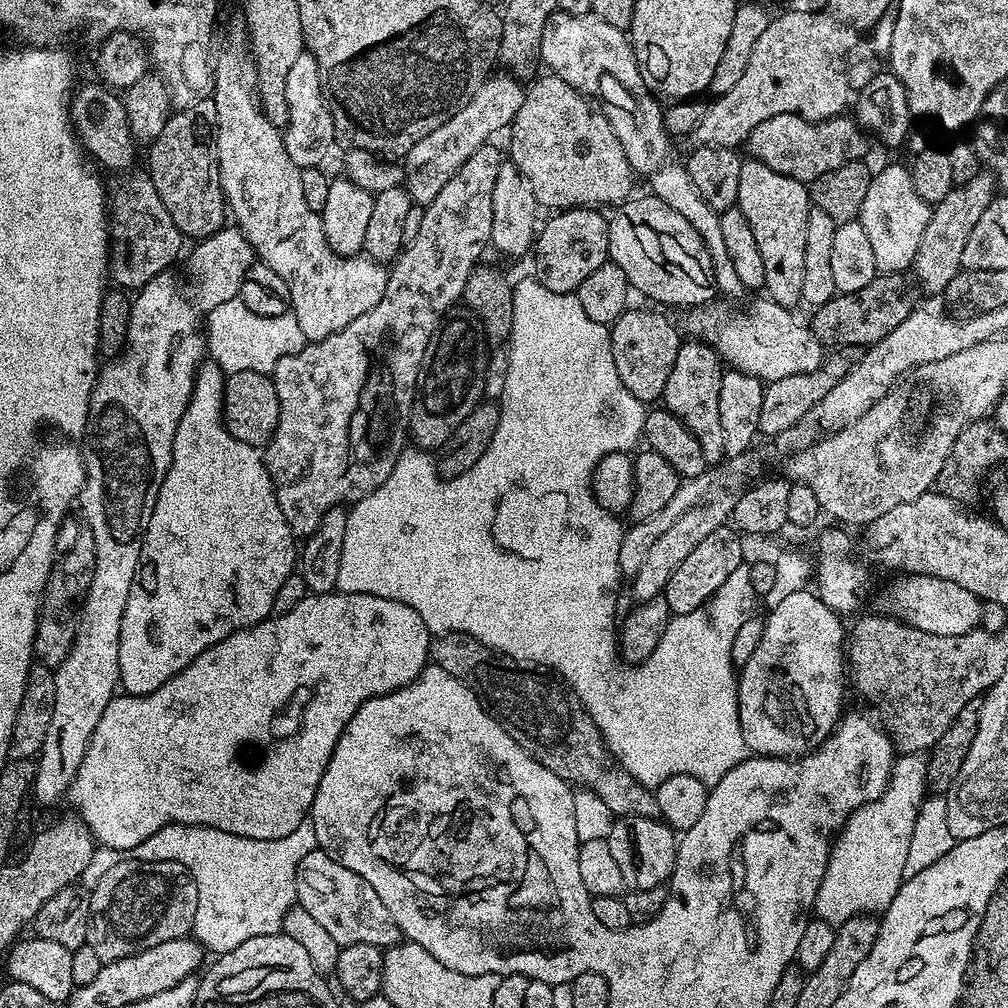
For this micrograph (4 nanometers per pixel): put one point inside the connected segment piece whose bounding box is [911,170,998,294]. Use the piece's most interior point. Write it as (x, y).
(953, 219)

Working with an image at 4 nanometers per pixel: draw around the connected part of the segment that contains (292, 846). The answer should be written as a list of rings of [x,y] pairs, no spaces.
[[[311,819],[300,823],[298,830],[286,834],[286,838],[277,840],[242,838],[197,824],[168,824],[124,853],[117,848],[97,847],[86,870],[82,870],[79,883],[92,889],[110,866],[118,866],[124,859],[178,862],[186,866],[198,886],[198,910],[194,910],[191,935],[209,953],[219,954],[250,942],[250,938],[281,935],[286,914],[297,903],[295,878],[299,863],[316,849]]]

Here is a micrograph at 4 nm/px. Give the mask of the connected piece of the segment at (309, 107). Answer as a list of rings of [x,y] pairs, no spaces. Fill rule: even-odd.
[[[307,50],[298,54],[294,66],[290,66],[290,74],[286,74],[286,110],[288,121],[282,135],[286,154],[290,154],[290,162],[294,162],[299,169],[321,167],[332,143],[337,143],[338,133],[328,109],[328,101],[324,99],[318,62]]]

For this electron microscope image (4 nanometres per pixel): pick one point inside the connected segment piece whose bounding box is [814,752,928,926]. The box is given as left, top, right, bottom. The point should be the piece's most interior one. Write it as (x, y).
(865, 869)

